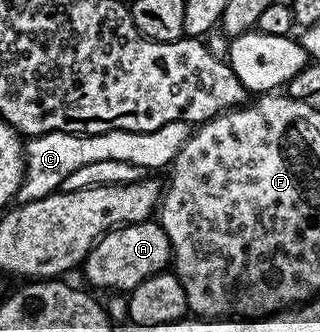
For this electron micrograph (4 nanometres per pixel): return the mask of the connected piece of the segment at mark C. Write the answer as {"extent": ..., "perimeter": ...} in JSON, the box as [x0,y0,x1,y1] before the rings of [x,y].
{"extent":[17,122,192,202],"perimeter":[[[185,122],[164,124],[154,132],[124,132],[113,130],[103,134],[69,134],[68,132],[48,132],[35,134],[25,143],[24,157],[26,173],[22,175],[22,187],[17,197],[22,202],[40,200],[44,196],[62,189],[64,180],[76,172],[76,168],[84,168],[84,164],[100,164],[100,160],[120,160],[128,164],[141,166],[143,171],[154,172],[154,169],[169,167],[173,163],[178,149],[185,144],[192,133]]]}

